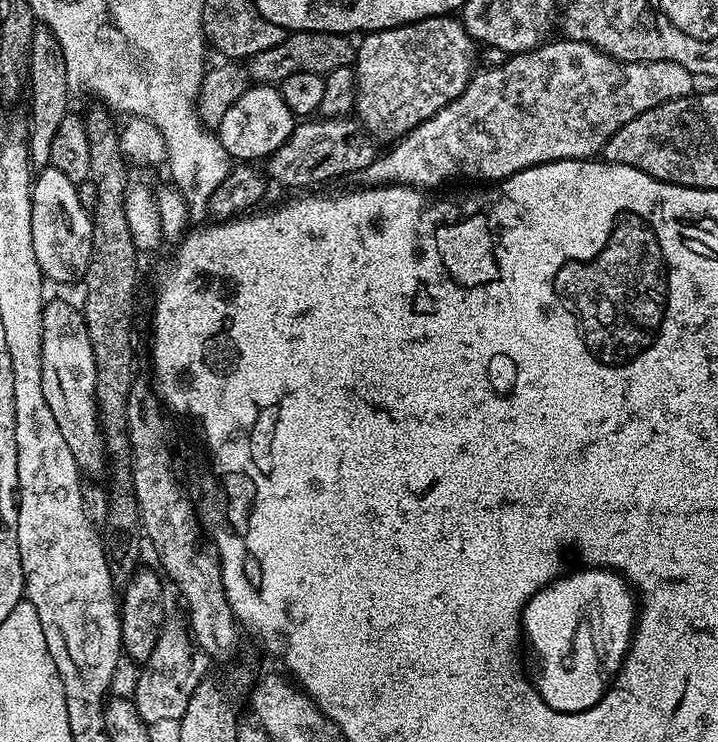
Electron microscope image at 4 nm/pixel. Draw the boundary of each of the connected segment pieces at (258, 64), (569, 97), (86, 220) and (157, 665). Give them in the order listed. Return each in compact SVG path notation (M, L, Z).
M288 32L278 46L262 50L246 60L249 81L260 86L279 86L290 74L318 74L349 67L355 61L356 48L347 35L338 32Z
M559 38L553 44L545 43L543 46L533 48L530 52L517 52L509 55L508 60L502 66L497 68L485 67L484 72L477 71L469 80L468 84L458 94L458 98L451 100L438 114L431 116L426 122L422 122L414 130L410 130L405 136L400 137L391 145L388 153L377 155L370 166L366 166L358 174L358 180L364 186L379 186L382 184L409 184L411 188L421 190L440 190L443 184L452 184L455 180L488 180L484 182L499 182L510 179L514 174L526 170L530 166L539 164L549 164L555 160L590 160L599 157L604 151L606 142L630 122L630 118L638 118L646 110L650 110L659 104L665 104L668 100L677 100L680 96L693 95L692 80L693 73L683 68L680 64L674 62L626 62L625 60L615 60L613 56L607 56L602 50L590 46L581 40L569 40Z
M51 166L40 170L32 185L32 245L34 258L41 273L51 283L53 280L56 284L72 284L75 280L83 281L87 277L92 261L92 218L89 209L80 198L78 185L66 178L62 170Z
M165 626L158 638L158 646L154 646L154 654L150 654L146 661L148 672L141 674L140 681L136 684L136 696L134 695L138 714L150 726L179 722L183 718L188 705L190 685L193 683L192 652L194 653L194 640L187 627Z

